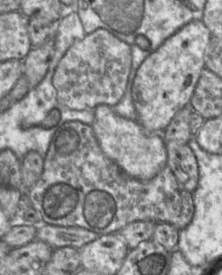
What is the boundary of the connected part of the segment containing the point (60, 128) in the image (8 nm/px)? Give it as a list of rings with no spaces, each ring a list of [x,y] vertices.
[[[70,121],[57,126],[44,157],[42,175],[25,193],[30,199],[32,208],[40,213],[43,223],[64,227],[78,226],[98,235],[119,233],[127,224],[135,221],[169,223],[181,230],[194,216],[193,193],[179,184],[168,166],[147,181],[128,176],[102,152],[92,126],[79,121]]]

